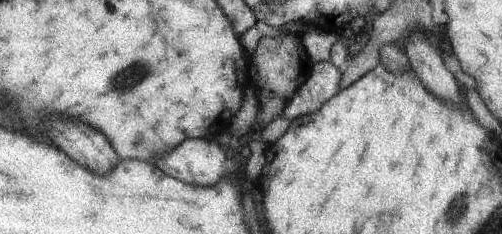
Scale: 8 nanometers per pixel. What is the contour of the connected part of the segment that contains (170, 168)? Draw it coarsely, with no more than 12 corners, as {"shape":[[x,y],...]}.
{"shape":[[185,138],[160,170],[194,186],[212,186],[226,174],[216,140]]}

